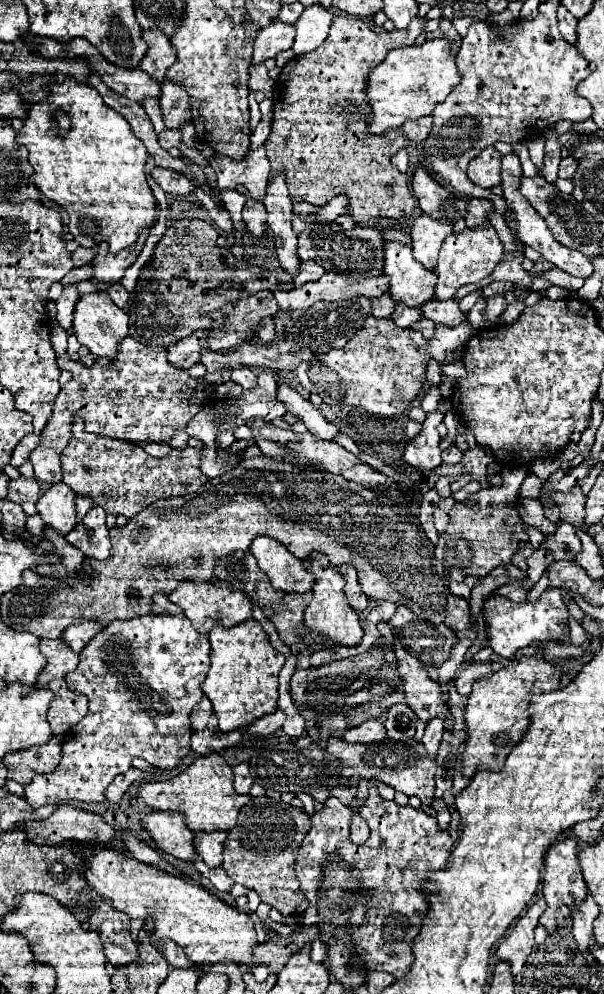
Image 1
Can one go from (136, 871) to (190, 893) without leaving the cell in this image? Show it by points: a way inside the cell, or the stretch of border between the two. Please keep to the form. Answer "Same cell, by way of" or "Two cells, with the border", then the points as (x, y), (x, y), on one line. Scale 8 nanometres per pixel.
Same cell, by way of (163, 882)

